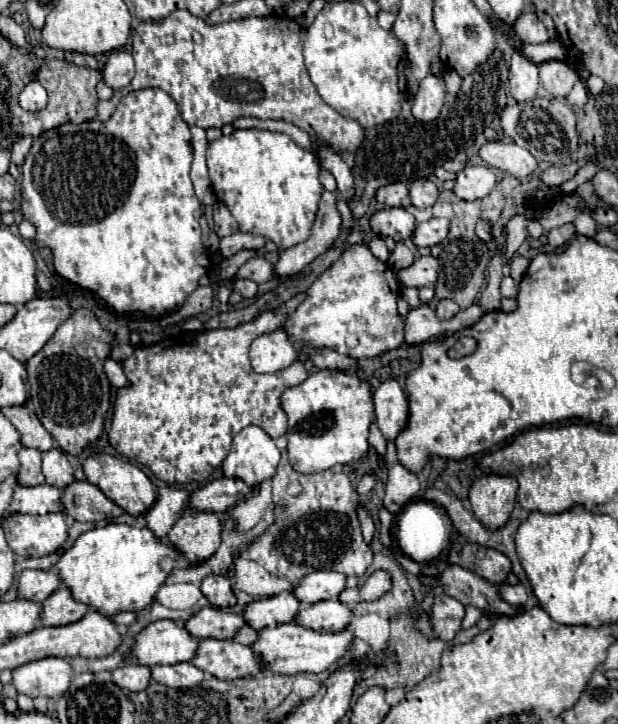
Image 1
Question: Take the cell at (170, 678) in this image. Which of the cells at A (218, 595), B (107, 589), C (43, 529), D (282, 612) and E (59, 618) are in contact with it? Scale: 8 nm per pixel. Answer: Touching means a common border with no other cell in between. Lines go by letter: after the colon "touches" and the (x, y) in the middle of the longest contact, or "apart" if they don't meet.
A: apart
B: apart
C: apart
D: apart
E: apart

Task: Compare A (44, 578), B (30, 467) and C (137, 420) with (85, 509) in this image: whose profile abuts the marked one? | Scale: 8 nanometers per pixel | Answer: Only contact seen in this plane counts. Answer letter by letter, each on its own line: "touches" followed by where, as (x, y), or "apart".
A: apart
B: apart
C: apart

